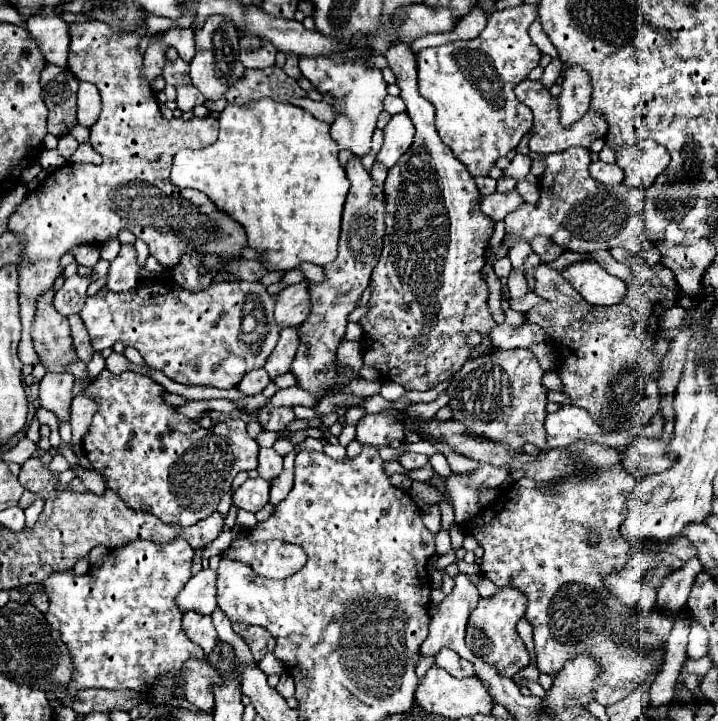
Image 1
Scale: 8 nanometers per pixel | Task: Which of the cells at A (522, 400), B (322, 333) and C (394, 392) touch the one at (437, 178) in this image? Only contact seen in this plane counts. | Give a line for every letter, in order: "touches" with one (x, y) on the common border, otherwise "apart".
A: touches (460, 368)
B: touches (383, 235)
C: touches (395, 382)

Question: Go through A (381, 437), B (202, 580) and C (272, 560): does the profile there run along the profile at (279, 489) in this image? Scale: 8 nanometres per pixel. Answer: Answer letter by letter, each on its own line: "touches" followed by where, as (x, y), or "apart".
A: apart
B: apart
C: apart

